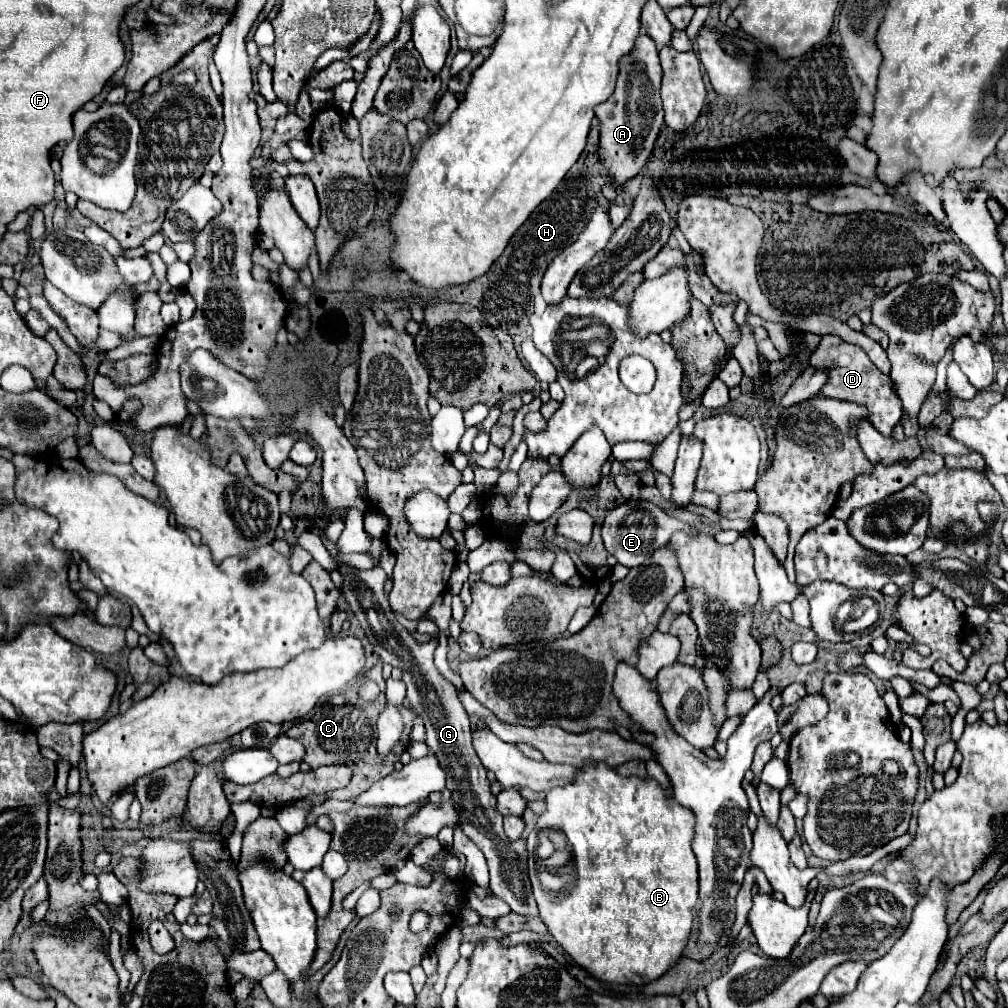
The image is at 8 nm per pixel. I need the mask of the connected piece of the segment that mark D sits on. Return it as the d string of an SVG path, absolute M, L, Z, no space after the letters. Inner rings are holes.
M824 336L820 346L812 352L812 356L808 360L808 366L828 372L828 380L826 380L826 384L820 390L822 396L864 404L870 410L872 424L882 434L890 436L890 430L898 424L898 420L902 416L900 398L896 396L896 392L894 392L894 388L890 384L890 378L886 374L882 374L872 364L872 360L866 356L866 352L860 346L848 344L842 338L838 338L838 336Z

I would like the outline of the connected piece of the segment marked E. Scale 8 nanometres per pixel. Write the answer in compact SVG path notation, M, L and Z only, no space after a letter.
M626 502L620 504L618 508L610 510L604 518L602 524L602 540L606 550L626 568L636 568L640 566L648 556L652 556L652 552L664 544L668 544L670 536L674 532L686 532L686 534L696 534L696 530L684 522L674 518L672 514L666 514L664 510L660 510L656 504L652 502Z

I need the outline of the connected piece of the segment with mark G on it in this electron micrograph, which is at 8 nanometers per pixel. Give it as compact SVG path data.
M346 568L340 570L344 576L342 594L346 596L350 610L358 618L366 638L370 640L374 652L392 666L402 668L402 680L408 688L408 700L414 710L422 716L426 726L426 744L434 750L440 766L446 772L446 788L452 792L452 800L456 802L460 824L464 834L482 850L490 868L490 888L502 898L512 912L516 914L532 914L536 916L536 900L532 896L532 886L528 880L528 852L526 840L510 840L502 828L502 814L496 806L496 796L488 782L486 768L480 764L474 748L472 748L472 730L470 718L462 708L456 688L450 680L446 680L434 666L434 650L436 642L418 644L408 630L394 618L392 608L384 596L384 572L350 572Z

